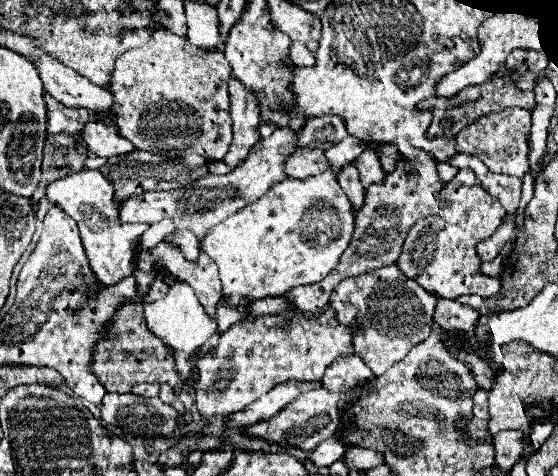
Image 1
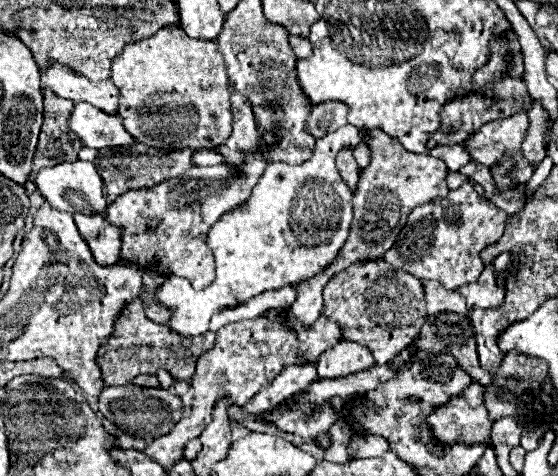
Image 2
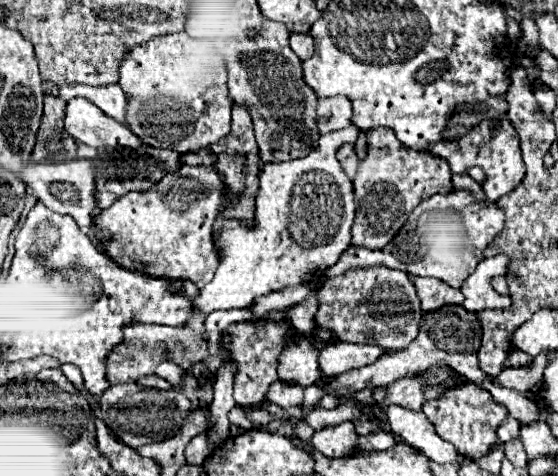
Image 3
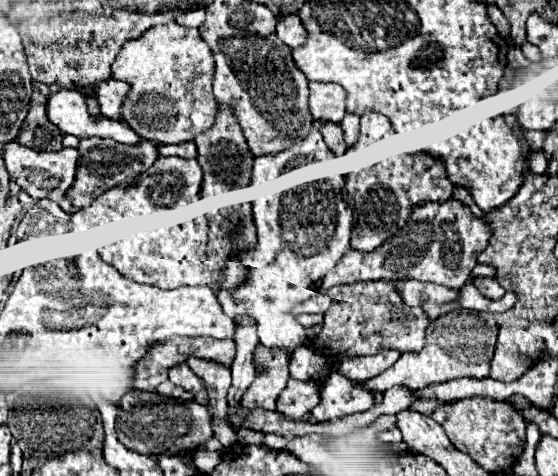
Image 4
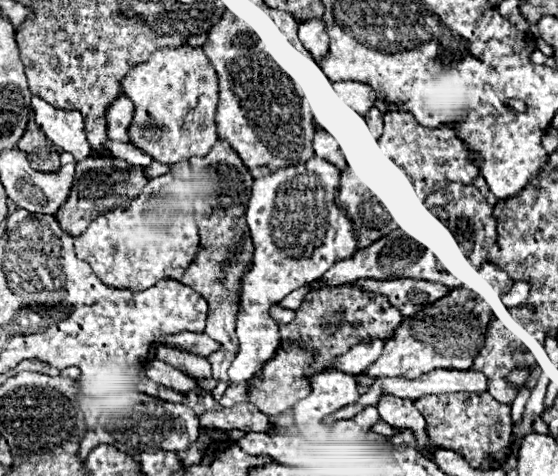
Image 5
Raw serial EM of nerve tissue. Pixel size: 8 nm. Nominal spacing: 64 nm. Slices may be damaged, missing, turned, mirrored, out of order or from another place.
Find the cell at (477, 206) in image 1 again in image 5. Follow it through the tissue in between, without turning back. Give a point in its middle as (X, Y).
(457, 229)

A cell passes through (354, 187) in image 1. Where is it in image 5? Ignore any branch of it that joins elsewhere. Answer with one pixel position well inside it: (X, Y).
(327, 146)

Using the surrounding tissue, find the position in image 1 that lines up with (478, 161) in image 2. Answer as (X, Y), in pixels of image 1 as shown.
(474, 153)

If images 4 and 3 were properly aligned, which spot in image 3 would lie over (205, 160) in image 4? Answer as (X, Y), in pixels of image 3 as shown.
(216, 167)

